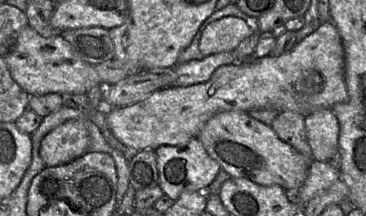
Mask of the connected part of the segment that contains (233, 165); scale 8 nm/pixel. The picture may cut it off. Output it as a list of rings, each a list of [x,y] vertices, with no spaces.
[[[240,110],[223,111],[214,115],[197,138],[208,155],[230,177],[246,178],[262,186],[279,185],[285,190],[299,189],[307,178],[312,161],[282,141],[271,126]]]

